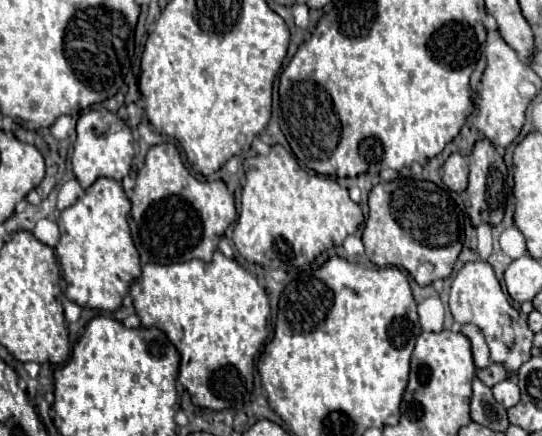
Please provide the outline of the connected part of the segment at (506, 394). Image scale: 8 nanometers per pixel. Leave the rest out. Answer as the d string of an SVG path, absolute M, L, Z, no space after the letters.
M503 380L503 382L499 382L499 384L495 384L493 386L493 394L495 394L495 398L505 406L505 408L511 408L511 406L515 406L517 402L519 402L519 386L517 386L517 382L513 382L513 380Z

